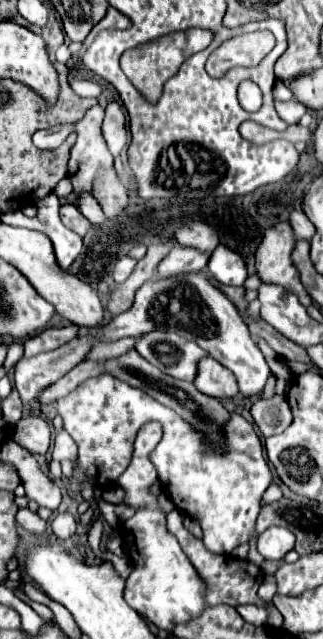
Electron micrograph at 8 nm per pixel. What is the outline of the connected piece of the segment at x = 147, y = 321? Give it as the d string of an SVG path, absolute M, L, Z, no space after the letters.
M194 272L190 276L172 276L170 280L148 280L134 298L130 310L114 316L106 326L98 328L100 342L114 342L124 336L142 336L152 330L174 332L186 340L196 342L214 360L234 372L242 396L256 396L264 390L270 376L270 368L264 354L252 340L246 322L242 320L234 302L216 288L206 272Z

